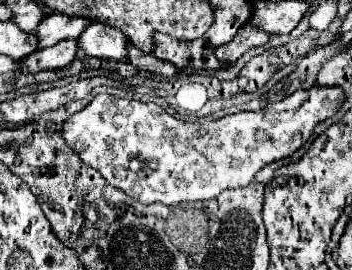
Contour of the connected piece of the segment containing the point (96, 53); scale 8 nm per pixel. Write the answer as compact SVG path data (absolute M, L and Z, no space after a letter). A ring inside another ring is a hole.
M92 23L80 37L78 45L86 55L92 57L106 57L114 61L126 61L126 35L122 31L106 25L106 23Z

